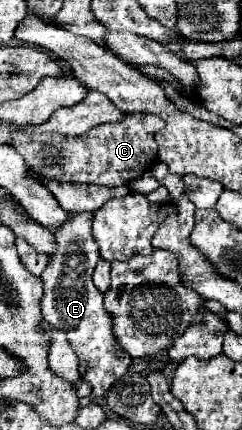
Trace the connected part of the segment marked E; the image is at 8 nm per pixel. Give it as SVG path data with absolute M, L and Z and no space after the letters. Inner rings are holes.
M74 213L66 225L50 231L58 249L50 255L50 265L42 273L44 281L44 297L42 297L42 315L56 329L64 331L74 353L80 359L80 375L84 381L92 385L92 393L102 397L114 381L118 381L128 367L132 365L132 357L124 355L112 335L112 319L108 317L102 293L92 283L92 273L96 263L100 261L98 245L92 237L92 213Z

